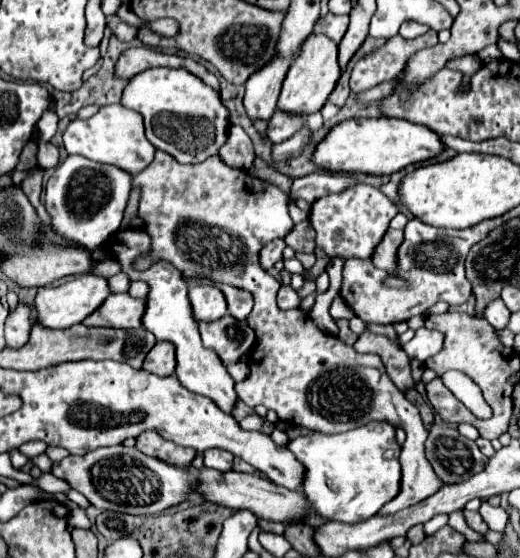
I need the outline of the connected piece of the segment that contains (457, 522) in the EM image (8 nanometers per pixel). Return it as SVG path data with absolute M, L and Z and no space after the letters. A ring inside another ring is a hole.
M463 510L455 511L449 515L448 525L452 527L454 530L462 533L465 538L469 541L482 541L483 537L481 534L472 531L470 527L468 527L464 515Z

